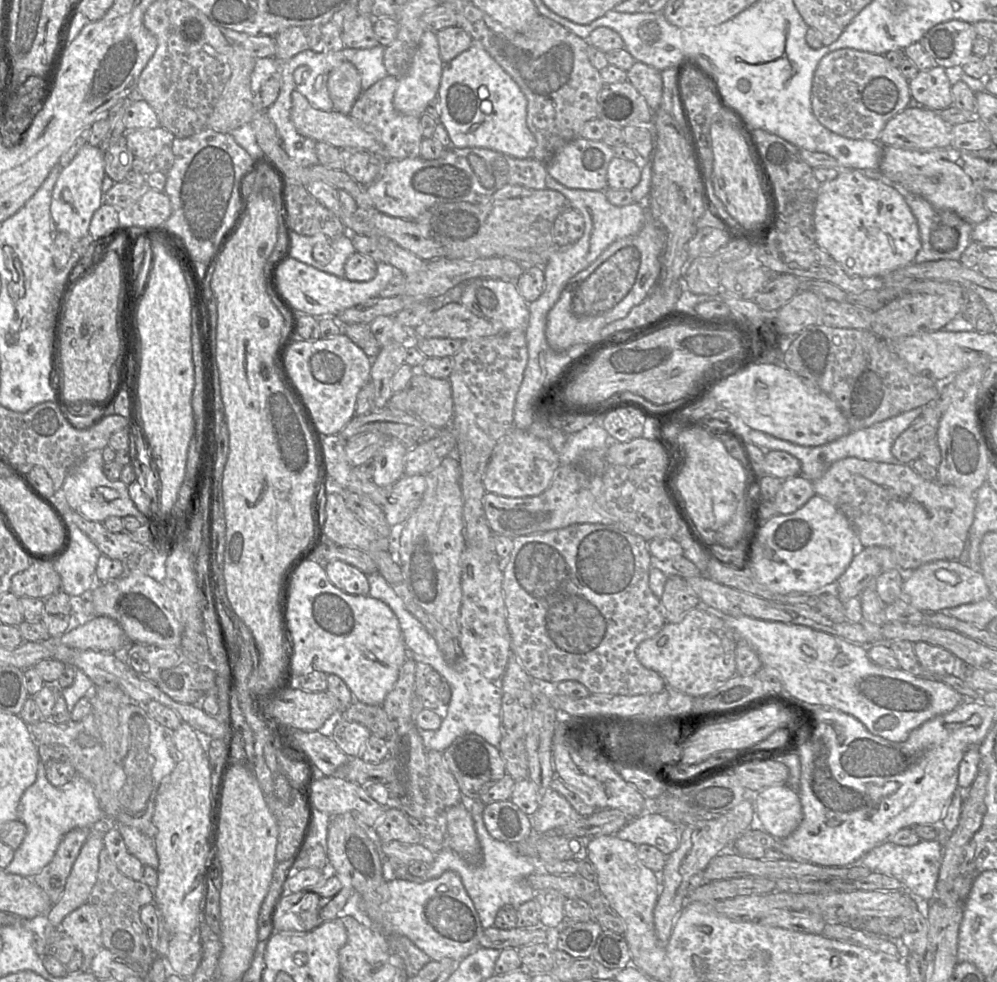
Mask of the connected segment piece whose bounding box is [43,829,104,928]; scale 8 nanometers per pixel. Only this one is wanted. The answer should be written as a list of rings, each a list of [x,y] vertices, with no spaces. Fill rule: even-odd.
[[[92,833],[83,844],[59,900],[46,913],[43,922],[60,928],[62,920],[88,898],[96,883],[99,870],[99,854],[104,848],[102,833]]]

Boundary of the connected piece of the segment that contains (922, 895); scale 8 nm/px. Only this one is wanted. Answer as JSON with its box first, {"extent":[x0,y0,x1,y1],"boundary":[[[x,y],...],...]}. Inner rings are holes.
{"extent":[861,821,951,903],"boundary":[[[941,821],[931,825],[937,828],[938,836],[936,840],[921,840],[913,846],[902,846],[885,841],[867,852],[861,858],[861,865],[872,872],[880,872],[897,878],[904,889],[921,903],[932,902],[936,895],[943,848],[949,840],[951,832],[944,827]]]}

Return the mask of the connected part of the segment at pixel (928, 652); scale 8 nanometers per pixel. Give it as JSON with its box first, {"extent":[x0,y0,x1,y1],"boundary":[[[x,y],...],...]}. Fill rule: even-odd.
{"extent":[913,641,956,676],"boundary":[[[919,641],[913,643],[914,652],[923,669],[936,676],[952,675],[956,656],[946,649]]]}

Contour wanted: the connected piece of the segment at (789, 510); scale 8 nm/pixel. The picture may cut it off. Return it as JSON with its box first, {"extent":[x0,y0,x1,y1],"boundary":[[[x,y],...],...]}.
{"extent":[773,475,815,514],"boundary":[[[803,475],[782,480],[780,488],[773,498],[778,514],[792,514],[805,505],[815,494],[812,481]]]}

